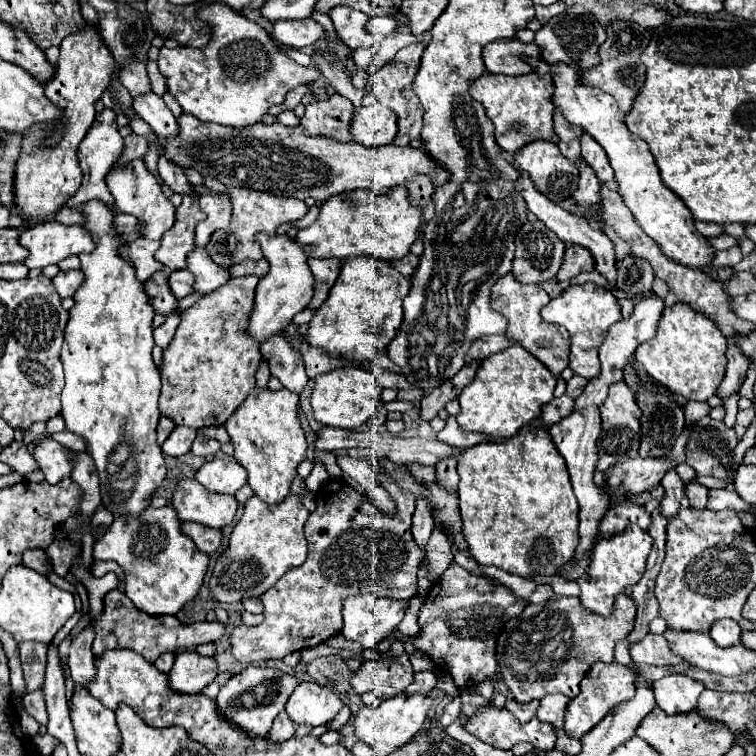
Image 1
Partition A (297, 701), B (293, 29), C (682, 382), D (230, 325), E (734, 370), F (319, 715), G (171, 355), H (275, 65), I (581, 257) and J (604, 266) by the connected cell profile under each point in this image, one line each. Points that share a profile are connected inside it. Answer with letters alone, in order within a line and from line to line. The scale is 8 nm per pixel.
A F
B
C
D G
E
H
I
J

